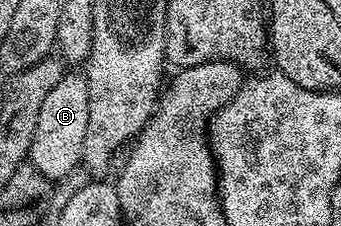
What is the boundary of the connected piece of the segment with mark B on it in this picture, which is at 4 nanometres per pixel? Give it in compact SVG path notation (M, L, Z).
M67 72L44 96L44 105L40 107L40 116L36 120L36 132L32 136L29 165L35 166L51 180L63 180L71 177L74 169L79 169L84 148L84 136L88 132L88 84L81 73Z

